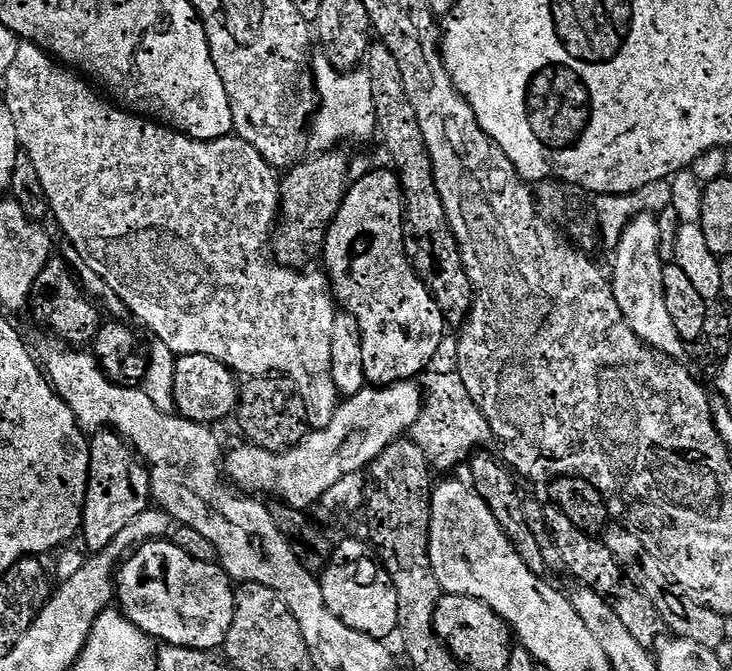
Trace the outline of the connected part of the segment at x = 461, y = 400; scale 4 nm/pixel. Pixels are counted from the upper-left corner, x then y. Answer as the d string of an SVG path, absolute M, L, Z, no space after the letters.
M456 370L450 372L432 372L427 371L424 378L428 380L428 388L426 384L427 400L424 408L421 410L418 420L414 422L408 431L408 436L413 442L418 442L424 450L428 464L433 471L438 470L444 472L456 467L458 464L463 464L471 457L471 454L478 448L487 444L488 440L493 439L492 427L489 420L484 416L483 412L474 402L468 392L468 387L464 383L463 375Z

